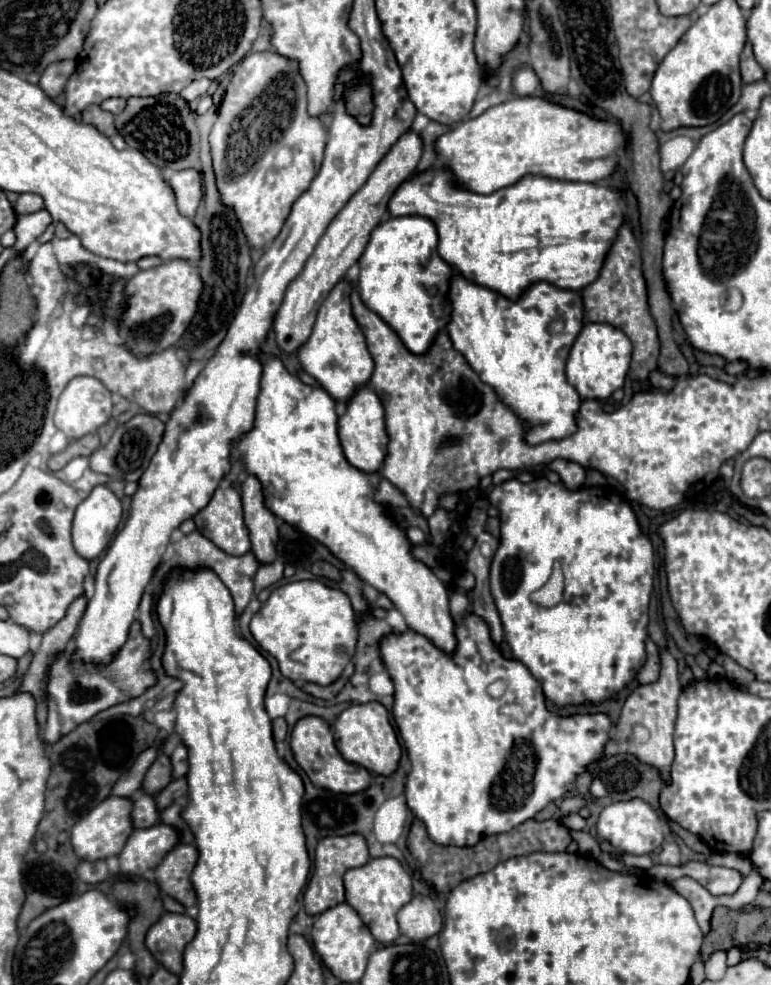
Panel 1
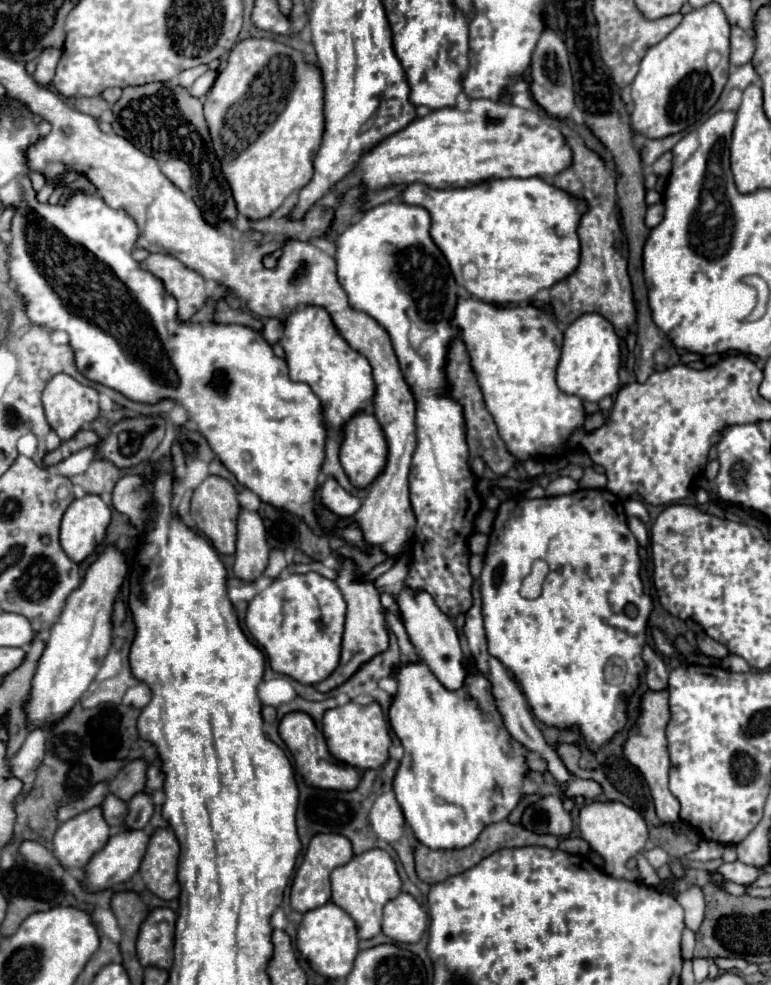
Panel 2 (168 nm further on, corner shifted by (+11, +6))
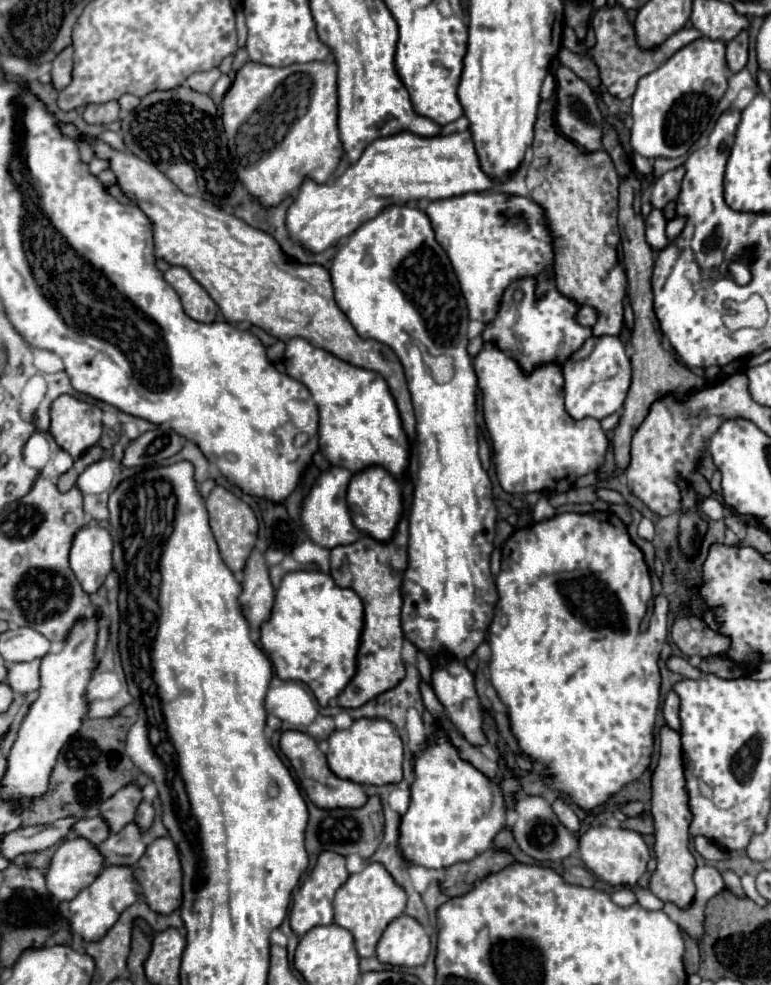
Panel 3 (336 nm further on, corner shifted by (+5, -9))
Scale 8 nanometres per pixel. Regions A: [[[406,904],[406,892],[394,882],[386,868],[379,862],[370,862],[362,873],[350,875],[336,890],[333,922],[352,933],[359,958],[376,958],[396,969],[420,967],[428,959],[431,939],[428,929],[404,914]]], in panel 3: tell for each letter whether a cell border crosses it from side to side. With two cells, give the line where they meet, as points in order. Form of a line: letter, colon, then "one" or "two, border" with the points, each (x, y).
A: two, border (403, 914), (395, 918), (381, 933), (375, 945), (374, 957)

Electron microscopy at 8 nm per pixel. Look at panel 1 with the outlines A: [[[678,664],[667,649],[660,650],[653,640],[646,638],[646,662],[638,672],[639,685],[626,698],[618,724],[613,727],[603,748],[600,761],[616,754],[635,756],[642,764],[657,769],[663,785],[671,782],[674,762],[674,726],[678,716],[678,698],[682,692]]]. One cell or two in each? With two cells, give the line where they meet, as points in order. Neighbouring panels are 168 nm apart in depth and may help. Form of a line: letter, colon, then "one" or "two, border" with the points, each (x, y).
A: two, border (661, 650), (659, 652), (660, 668), (658, 677), (651, 683), (641, 683), (639, 685)

